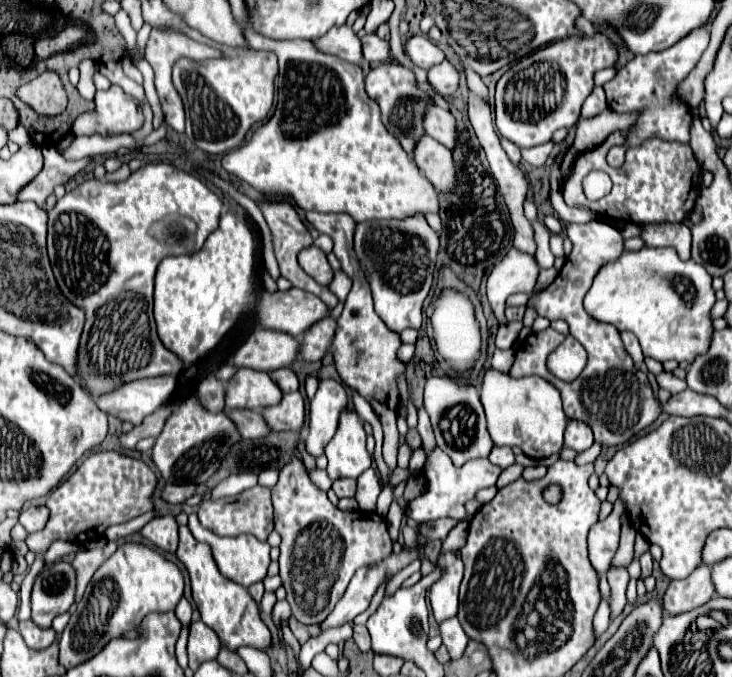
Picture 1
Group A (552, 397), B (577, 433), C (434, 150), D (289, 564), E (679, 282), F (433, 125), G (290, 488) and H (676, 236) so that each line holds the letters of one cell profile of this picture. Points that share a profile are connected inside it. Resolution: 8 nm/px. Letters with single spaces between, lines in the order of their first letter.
A
B
C
D G
E
F
H

